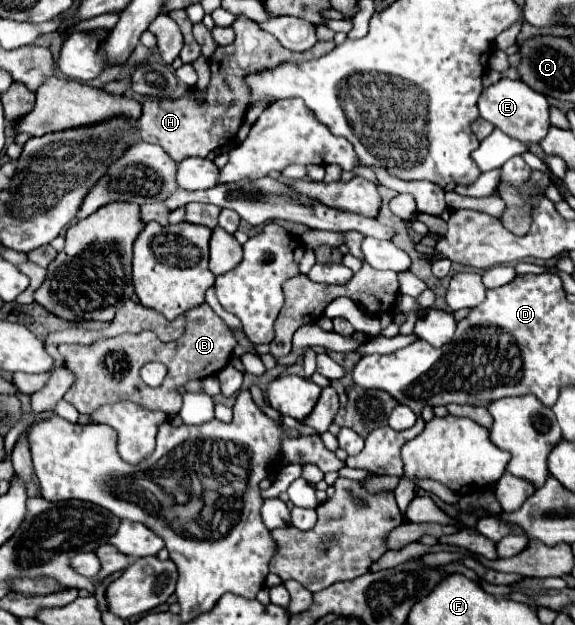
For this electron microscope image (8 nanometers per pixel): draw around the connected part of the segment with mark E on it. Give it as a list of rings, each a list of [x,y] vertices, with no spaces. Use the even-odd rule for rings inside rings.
[[[498,80],[496,84],[484,88],[478,100],[478,110],[484,120],[488,120],[494,128],[500,128],[510,138],[516,138],[520,142],[540,142],[546,134],[550,124],[550,104],[546,96],[530,90],[522,80]]]

